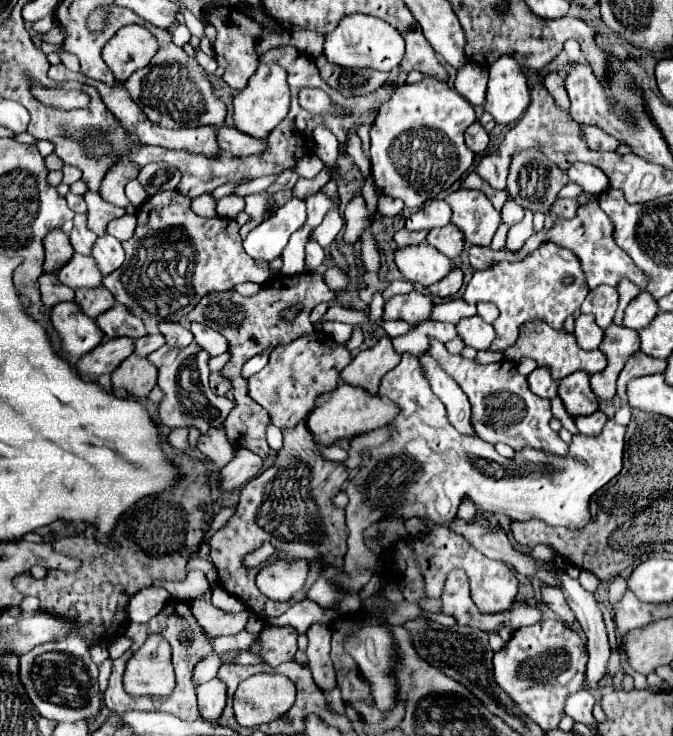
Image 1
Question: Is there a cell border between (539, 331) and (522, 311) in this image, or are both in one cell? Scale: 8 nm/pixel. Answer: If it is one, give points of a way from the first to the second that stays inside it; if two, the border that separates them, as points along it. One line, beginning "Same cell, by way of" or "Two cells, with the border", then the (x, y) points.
Two cells, with the border (503, 352), (517, 342), (518, 332), (523, 323), (536, 320), (545, 321), (553, 329), (563, 330)

